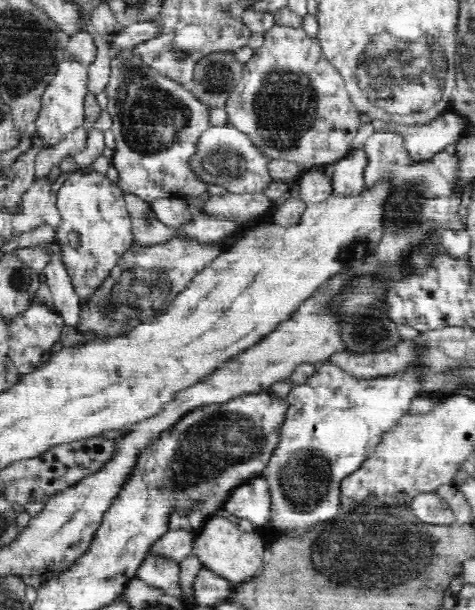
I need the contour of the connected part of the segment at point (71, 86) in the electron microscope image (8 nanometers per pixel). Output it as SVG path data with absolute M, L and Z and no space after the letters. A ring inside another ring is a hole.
M69 57L57 65L57 71L49 85L45 87L41 95L41 109L33 127L34 137L41 142L42 147L55 147L59 141L63 141L70 131L83 127L85 123L85 95L89 93L87 88L87 67L80 62L73 61Z

